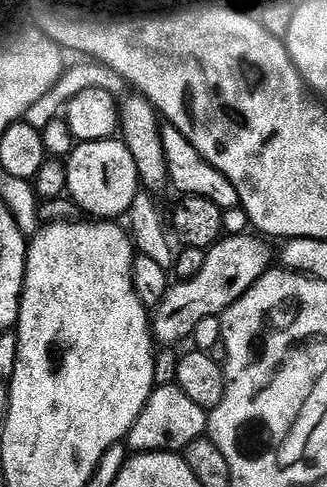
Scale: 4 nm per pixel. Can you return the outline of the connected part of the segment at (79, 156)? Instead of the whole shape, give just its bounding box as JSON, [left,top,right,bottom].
[64,139,140,219]

